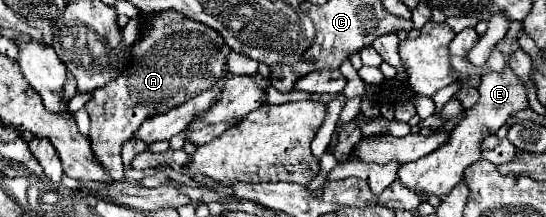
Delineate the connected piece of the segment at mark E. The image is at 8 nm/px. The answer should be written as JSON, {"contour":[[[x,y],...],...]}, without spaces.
{"contour":[[[511,21],[509,29],[505,33],[505,37],[501,41],[495,43],[493,49],[501,51],[505,57],[505,69],[501,73],[487,73],[481,77],[481,83],[477,87],[479,99],[473,107],[465,109],[465,117],[453,127],[453,131],[449,133],[449,143],[445,143],[445,147],[439,147],[437,151],[433,151],[433,155],[425,155],[413,163],[405,163],[399,167],[399,181],[409,187],[411,191],[419,193],[419,191],[427,191],[433,193],[437,197],[441,195],[449,195],[449,191],[463,179],[463,171],[465,167],[469,167],[469,163],[477,163],[481,159],[481,139],[497,133],[497,129],[513,115],[529,107],[529,99],[527,99],[527,91],[525,85],[521,83],[521,79],[513,73],[513,69],[509,67],[509,59],[513,57],[515,51],[521,49],[519,45],[519,35],[525,31],[525,25],[521,21]]]}

